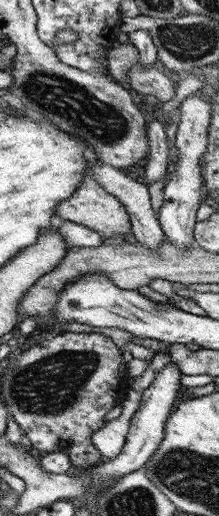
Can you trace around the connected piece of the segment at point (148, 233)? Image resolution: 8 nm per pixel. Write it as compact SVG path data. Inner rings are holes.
M101 162L91 163L90 175L109 193L115 196L127 210L132 224L133 240L143 243L146 248L156 250L156 247L163 241L164 232L159 224L157 213L152 209L149 186L146 183L139 183L133 178L125 175L122 170L114 166L104 165Z

